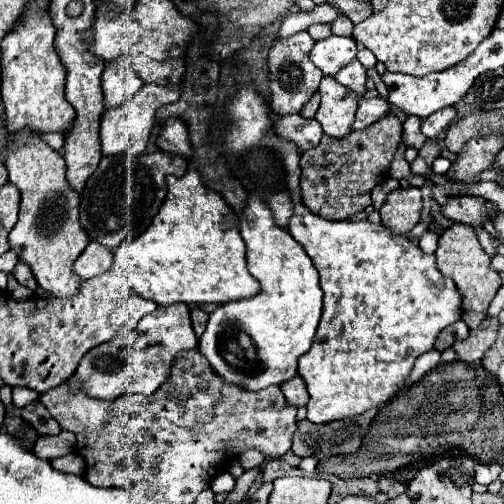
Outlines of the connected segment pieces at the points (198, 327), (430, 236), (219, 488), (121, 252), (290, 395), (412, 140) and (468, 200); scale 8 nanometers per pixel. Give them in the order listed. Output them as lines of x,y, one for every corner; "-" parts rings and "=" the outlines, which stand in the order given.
194,306
194,308
190,310
190,316
192,316
192,326
194,326
194,332
196,332
196,336
200,336
200,334
204,332
204,328
206,328
208,314
206,314
204,310
200,310
198,306
=
428,230
428,232
420,238
420,248
422,248
426,254
434,254
434,252
436,252
436,242
438,242
438,236
=
220,472
214,480
212,480
212,484
210,484
210,488
212,488
212,492
214,494
230,494
232,490
234,490
234,486
236,486
236,480
234,480
234,476
232,474
228,474
228,472
=
188,170
182,178
168,175
166,182
167,195
152,224
136,240
128,240
120,244
114,256
112,252
108,252
108,248
92,240
84,248
84,252
76,258
74,274
80,276
82,280
88,280
92,276
98,276
109,270
108,272
116,274
116,284
120,288
130,288
140,296
154,300
160,306
168,306
176,302
184,302
190,306
204,304
204,302
226,304
232,300
244,300
244,298
256,296
258,280
252,278
252,274
246,268
246,244
240,236
238,216
234,214
234,210
222,200
220,194
202,186
196,170
=
294,376
288,384
282,384
282,394
286,396
286,404
288,406
294,406
294,408
300,408
300,406
306,406
308,402
308,392
306,392
306,384
300,376
=
408,116
408,120
404,122
404,144
406,146
414,146
420,150
420,146
426,140
426,136
420,132
420,126
422,126
422,118
=
452,196
440,210
442,210
442,216
454,222
480,226
482,220
488,218
488,212
494,208
496,206
492,202
478,196

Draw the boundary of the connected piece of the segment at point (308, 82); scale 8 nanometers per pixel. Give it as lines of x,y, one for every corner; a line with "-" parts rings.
298,32
286,40
276,40
274,46
270,48
270,54
268,54
268,70
270,70
268,80
270,80
270,92
272,92
270,106
278,116
298,114
300,108
310,100
310,96
318,92
322,72
308,58
312,46
314,46
314,40
310,38
310,34

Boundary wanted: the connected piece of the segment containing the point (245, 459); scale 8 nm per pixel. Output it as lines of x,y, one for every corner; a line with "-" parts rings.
246,450
238,456
238,460
240,460
244,470
252,470
252,468
258,468
264,462
264,454
256,452
256,450

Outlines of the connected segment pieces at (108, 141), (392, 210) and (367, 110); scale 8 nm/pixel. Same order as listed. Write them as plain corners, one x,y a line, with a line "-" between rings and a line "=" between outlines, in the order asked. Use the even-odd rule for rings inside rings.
144,84
140,92
128,100
128,104
122,104
120,108
106,110
102,114
102,124
100,124
100,142
102,142
102,152
106,156
110,154
142,154
146,150
146,144
150,140
150,132
156,124
156,110
164,104
172,104
180,98
180,87
172,88
158,86
158,84
=
398,188
384,202
380,216
382,224
398,236
408,236
408,232
420,222
422,196
418,188
=
380,96
378,98
360,98
352,130
368,128
370,124
374,124
386,112
388,112
388,102
382,100

